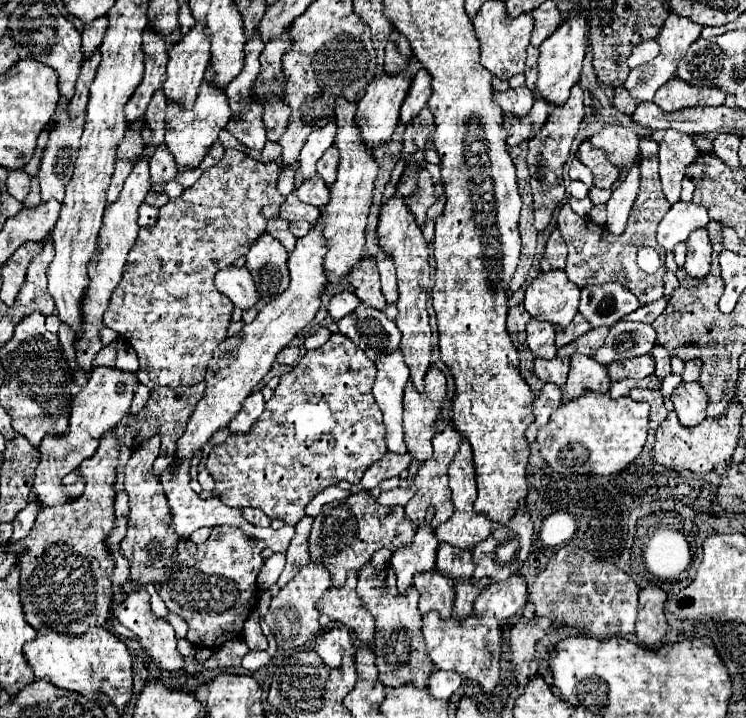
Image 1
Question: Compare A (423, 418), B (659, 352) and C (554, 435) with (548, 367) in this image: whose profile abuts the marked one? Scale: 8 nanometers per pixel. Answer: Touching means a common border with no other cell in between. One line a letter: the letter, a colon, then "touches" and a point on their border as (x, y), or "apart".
A: apart
B: apart
C: apart

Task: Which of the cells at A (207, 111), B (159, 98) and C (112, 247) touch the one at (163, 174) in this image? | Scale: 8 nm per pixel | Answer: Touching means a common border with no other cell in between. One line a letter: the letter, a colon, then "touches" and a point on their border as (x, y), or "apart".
A: touches (172, 156)
B: touches (155, 148)
C: touches (150, 174)

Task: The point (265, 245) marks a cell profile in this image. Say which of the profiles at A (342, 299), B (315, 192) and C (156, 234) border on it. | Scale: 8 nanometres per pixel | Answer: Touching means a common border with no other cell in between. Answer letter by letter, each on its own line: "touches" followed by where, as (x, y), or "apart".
A: apart
B: apart
C: touches (253, 243)

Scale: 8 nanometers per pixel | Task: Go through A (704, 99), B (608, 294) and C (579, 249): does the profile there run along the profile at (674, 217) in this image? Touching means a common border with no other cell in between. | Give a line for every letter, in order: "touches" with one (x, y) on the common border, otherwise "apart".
A: apart
B: apart
C: touches (656, 230)

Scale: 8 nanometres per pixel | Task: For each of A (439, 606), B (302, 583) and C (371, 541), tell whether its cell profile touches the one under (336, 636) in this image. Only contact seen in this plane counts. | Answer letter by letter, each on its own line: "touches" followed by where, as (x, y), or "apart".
A: apart
B: touches (315, 637)
C: apart

